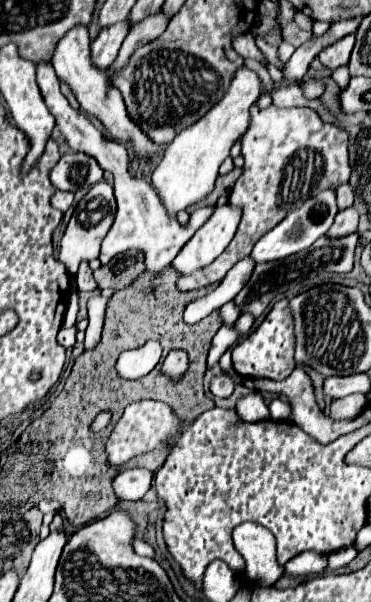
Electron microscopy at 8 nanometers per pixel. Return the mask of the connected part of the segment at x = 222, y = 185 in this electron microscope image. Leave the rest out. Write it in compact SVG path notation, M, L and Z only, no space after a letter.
M234 168L230 174L220 176L220 178L216 180L216 188L214 188L212 196L208 196L206 200L202 200L198 206L214 206L220 196L224 196L224 194L228 194L228 192L232 190L232 186L234 186L234 182L240 178L240 174L242 174L242 168Z

